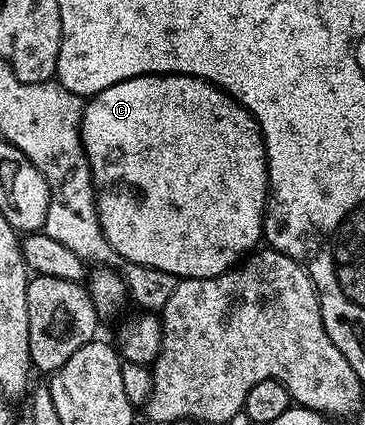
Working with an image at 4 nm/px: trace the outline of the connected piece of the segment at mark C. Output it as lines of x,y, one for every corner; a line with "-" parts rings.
145,74
129,78
120,84
112,84
112,88
104,88
104,92
93,95
85,103
82,111
82,146
86,149
86,159
94,177
98,222
102,225
108,244
123,260
174,274
180,280
215,278
216,275
225,274
227,270
237,267
259,245
257,242
263,241
262,221
266,215
270,181
262,133
256,119
214,83
194,78
190,74

